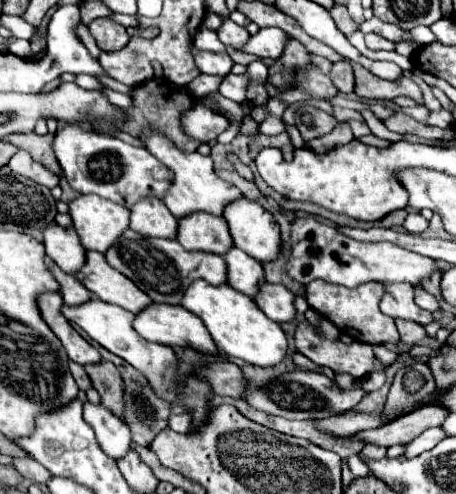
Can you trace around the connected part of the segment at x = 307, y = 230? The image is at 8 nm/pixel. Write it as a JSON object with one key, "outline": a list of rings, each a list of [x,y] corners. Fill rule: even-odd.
{"outline":[[[313,218],[295,220],[291,230],[291,248],[293,258],[287,264],[287,274],[295,278],[301,284],[309,284],[315,278],[321,278],[325,282],[343,284],[347,288],[357,288],[365,282],[409,282],[411,286],[421,284],[433,270],[439,270],[437,262],[429,256],[421,256],[409,250],[403,250],[399,246],[393,246],[389,242],[357,242],[343,234],[339,234],[333,226],[319,224]]]}

